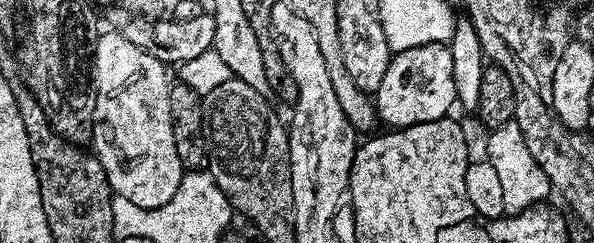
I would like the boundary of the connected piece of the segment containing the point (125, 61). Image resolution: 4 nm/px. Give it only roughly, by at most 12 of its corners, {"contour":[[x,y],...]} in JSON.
{"contour":[[107,29],[93,153],[112,192],[160,207],[185,168],[157,57]]}

